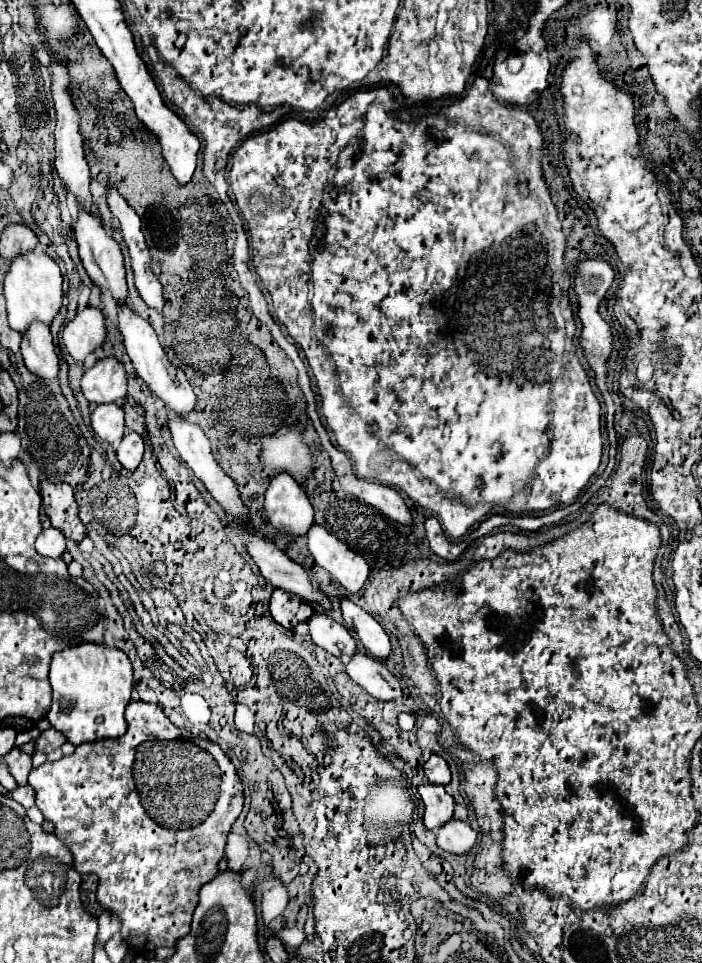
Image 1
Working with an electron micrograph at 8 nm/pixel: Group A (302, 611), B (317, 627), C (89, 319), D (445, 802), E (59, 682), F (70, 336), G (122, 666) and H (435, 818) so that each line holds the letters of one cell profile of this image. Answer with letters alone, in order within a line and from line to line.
A
B
C F
D H
E G

